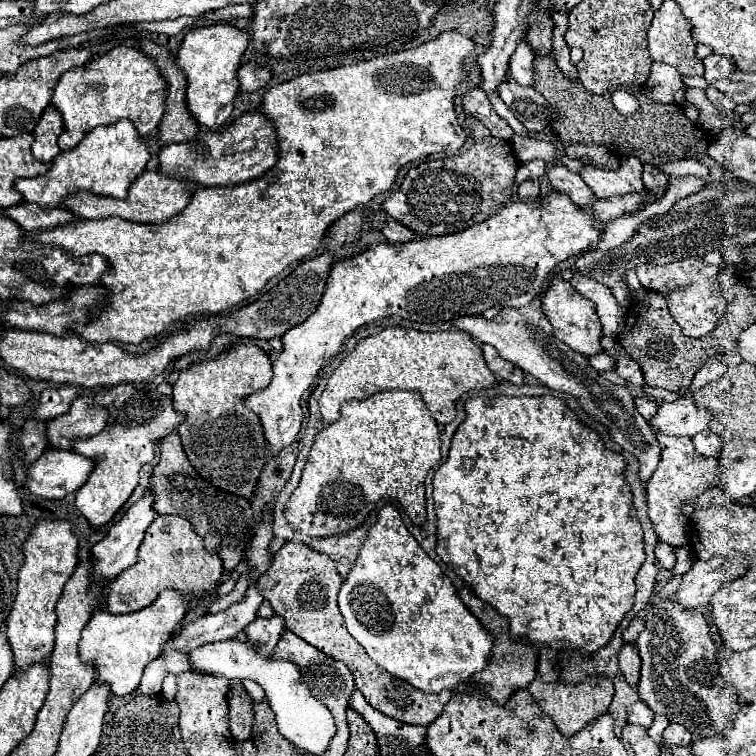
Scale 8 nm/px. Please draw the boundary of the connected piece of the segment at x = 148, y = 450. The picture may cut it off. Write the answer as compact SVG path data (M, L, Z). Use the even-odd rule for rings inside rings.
M132 383L104 389L96 395L96 401L108 405L108 429L88 441L76 441L74 445L76 453L82 453L96 463L86 485L76 491L76 507L88 519L92 529L100 529L112 521L136 489L140 467L154 459L154 447L160 437L166 437L180 425L180 421L184 421L184 415L172 409L170 397L164 397L158 391L134 389Z

